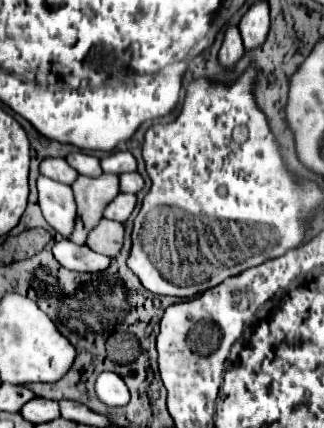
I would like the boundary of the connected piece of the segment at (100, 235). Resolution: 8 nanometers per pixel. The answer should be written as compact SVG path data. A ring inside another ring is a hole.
M102 219L88 235L88 247L96 253L116 257L124 243L124 225L118 221Z

